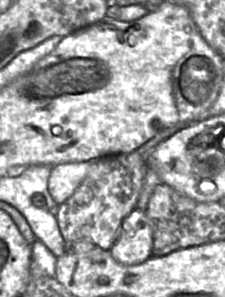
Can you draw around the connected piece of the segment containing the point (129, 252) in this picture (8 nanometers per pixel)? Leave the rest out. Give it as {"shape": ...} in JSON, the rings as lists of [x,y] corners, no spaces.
{"shape":[[[134,209],[122,221],[119,236],[110,248],[112,257],[123,265],[135,265],[152,256],[153,230],[144,210]]]}

